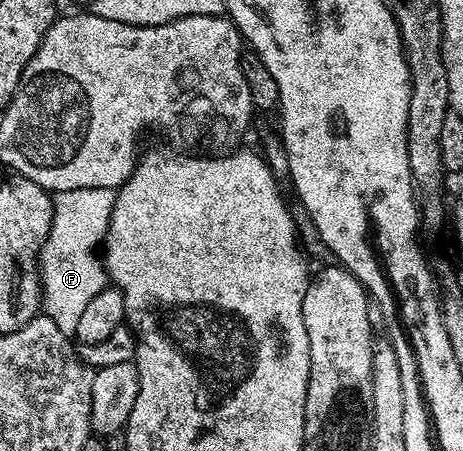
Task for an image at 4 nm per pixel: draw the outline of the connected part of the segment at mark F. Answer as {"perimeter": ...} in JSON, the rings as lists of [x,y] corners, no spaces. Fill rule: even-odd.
{"perimeter":[[[86,187],[62,191],[52,197],[52,226],[40,247],[38,268],[42,309],[63,333],[75,334],[85,308],[109,284],[98,250],[108,234],[108,220],[116,202],[111,189]]]}

